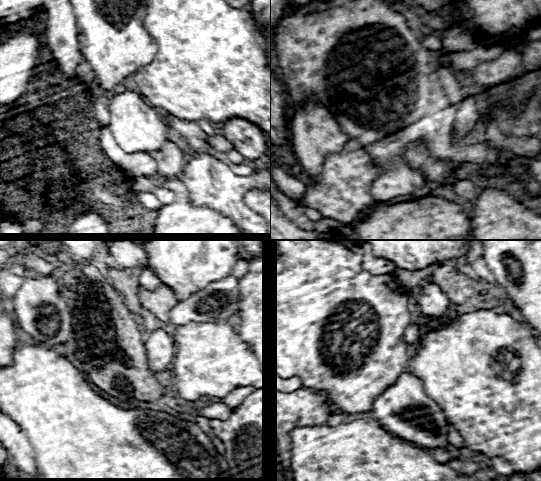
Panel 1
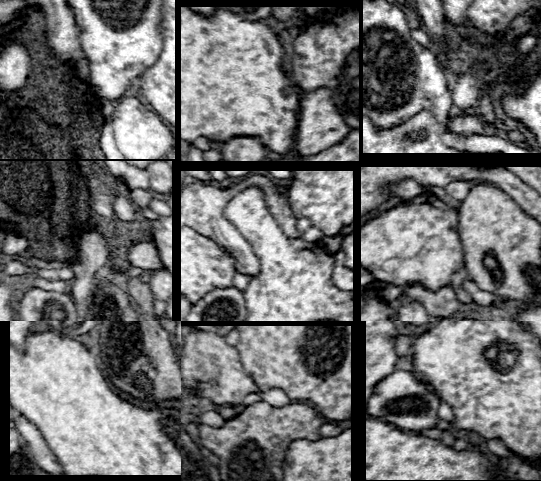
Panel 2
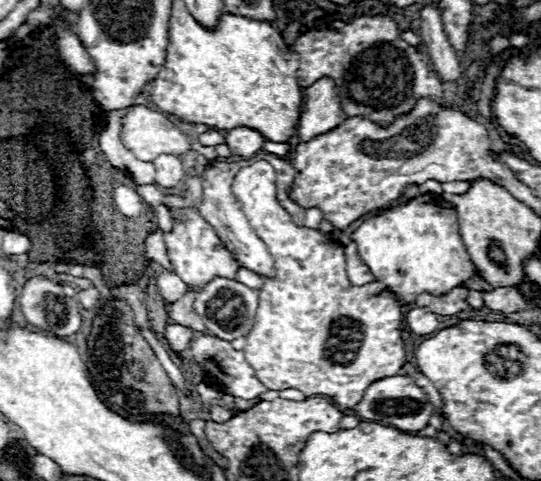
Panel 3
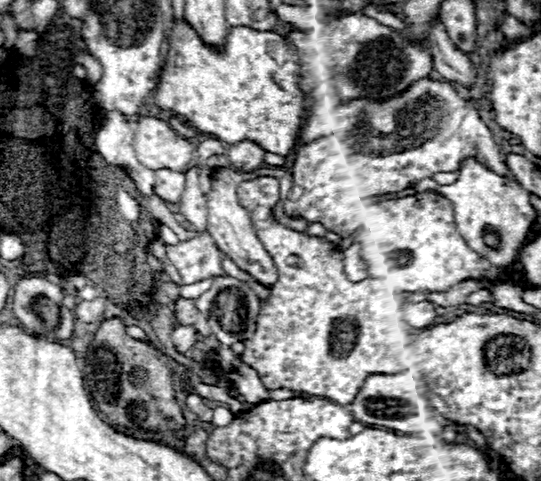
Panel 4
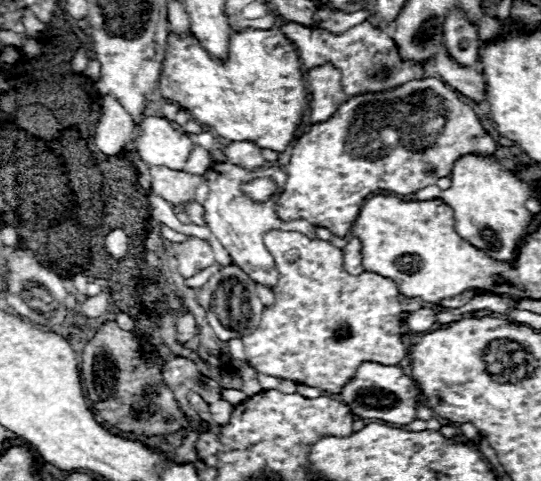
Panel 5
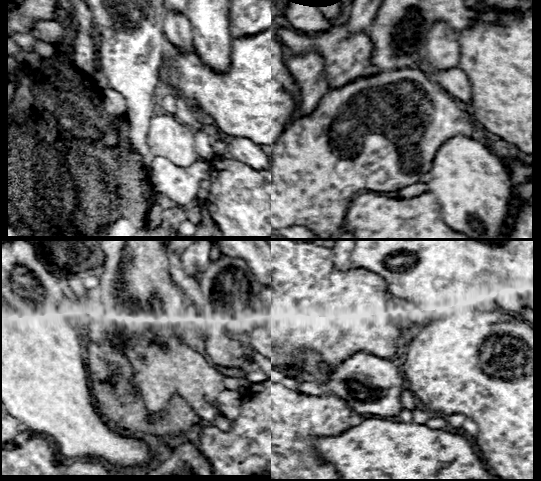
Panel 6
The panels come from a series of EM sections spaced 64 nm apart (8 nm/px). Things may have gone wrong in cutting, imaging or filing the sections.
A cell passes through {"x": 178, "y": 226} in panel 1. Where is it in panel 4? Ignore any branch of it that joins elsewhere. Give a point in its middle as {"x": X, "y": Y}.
{"x": 197, "y": 259}

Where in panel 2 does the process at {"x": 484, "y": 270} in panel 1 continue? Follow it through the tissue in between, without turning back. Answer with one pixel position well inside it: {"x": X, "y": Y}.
{"x": 483, "y": 298}

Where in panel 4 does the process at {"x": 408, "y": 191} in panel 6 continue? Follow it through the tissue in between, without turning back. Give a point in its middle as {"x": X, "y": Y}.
{"x": 428, "y": 185}

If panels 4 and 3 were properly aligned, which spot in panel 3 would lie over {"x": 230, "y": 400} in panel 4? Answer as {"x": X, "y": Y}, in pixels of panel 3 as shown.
{"x": 228, "y": 398}

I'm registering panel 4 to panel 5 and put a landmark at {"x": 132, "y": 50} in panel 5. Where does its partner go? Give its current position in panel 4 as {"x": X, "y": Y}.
{"x": 133, "y": 55}

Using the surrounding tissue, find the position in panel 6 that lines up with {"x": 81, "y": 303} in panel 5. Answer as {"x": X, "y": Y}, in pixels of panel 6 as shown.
{"x": 73, "y": 297}

